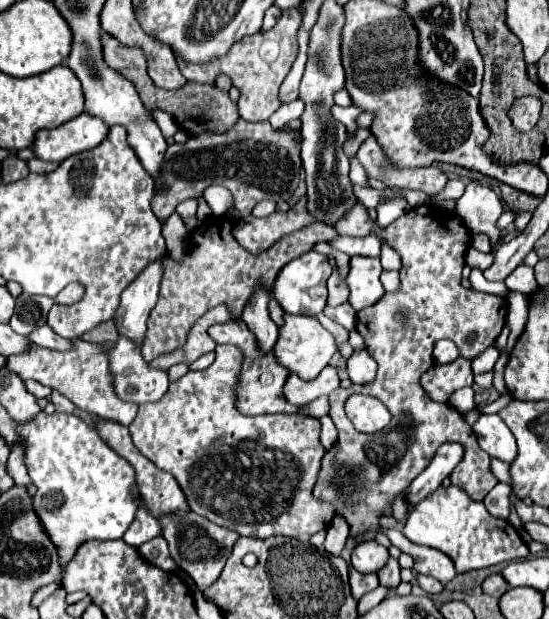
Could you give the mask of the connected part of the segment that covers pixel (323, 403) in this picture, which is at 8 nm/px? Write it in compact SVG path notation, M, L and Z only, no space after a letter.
M317 398L315 402L307 404L307 410L299 410L301 414L307 414L307 416L315 416L315 418L321 418L325 414L329 414L329 400L327 398Z

